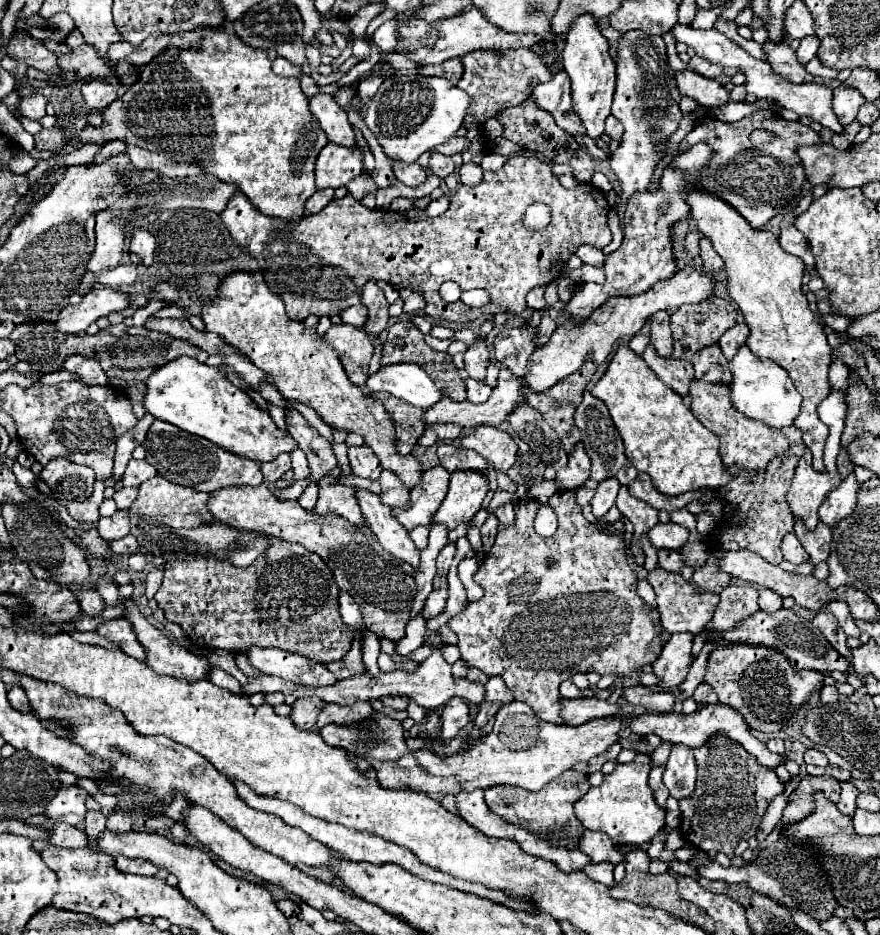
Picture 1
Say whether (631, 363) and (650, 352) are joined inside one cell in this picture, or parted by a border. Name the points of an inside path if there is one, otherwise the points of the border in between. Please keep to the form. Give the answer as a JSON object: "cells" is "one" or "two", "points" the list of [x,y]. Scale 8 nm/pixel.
{"cells":"two","points":[[642,356],[646,364],[653,370],[653,373],[664,384],[670,386],[674,392],[683,397]]}

